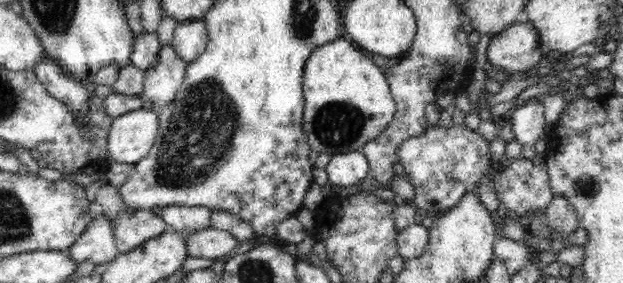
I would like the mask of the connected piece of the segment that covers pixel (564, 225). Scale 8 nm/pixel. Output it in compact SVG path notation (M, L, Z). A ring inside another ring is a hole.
M553 195L548 203L545 219L548 228L560 237L569 237L580 227L575 208L560 195Z

